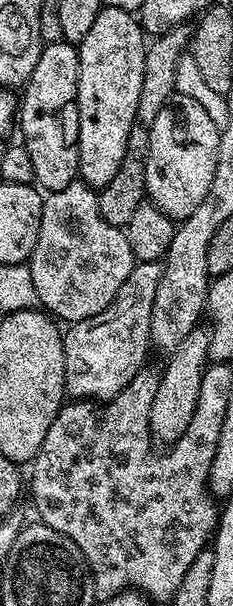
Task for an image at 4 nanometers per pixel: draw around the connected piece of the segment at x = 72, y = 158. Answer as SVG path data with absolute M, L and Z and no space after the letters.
M48 42L37 60L37 68L22 87L21 101L17 106L17 130L23 133L21 145L33 159L34 185L40 191L50 192L68 186L79 178L79 105L77 80L79 79L79 51L70 42Z

